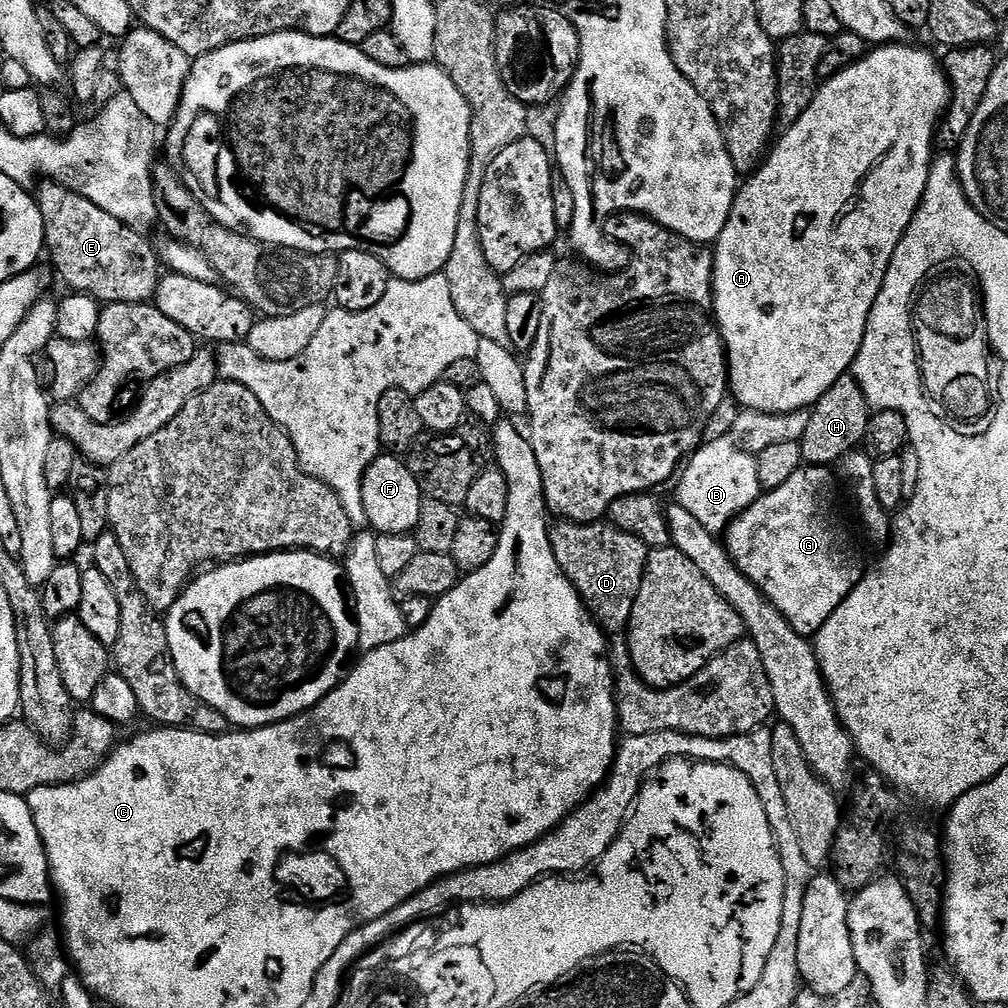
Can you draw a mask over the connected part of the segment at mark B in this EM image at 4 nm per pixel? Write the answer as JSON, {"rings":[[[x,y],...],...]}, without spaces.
{"rings":[[[730,438],[703,443],[681,469],[676,502],[711,532],[723,533],[734,517],[762,494],[755,457],[742,451]]]}

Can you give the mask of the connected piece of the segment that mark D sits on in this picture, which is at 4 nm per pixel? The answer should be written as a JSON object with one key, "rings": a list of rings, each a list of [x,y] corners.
{"rings":[[[560,520],[553,523],[548,537],[562,574],[566,574],[566,578],[574,586],[577,594],[583,598],[588,611],[596,617],[608,638],[612,670],[616,678],[618,728],[624,736],[641,736],[654,734],[658,730],[674,730],[691,736],[726,738],[763,728],[769,723],[768,719],[773,719],[776,711],[774,690],[770,686],[766,666],[762,664],[762,654],[758,654],[758,646],[750,638],[745,638],[734,646],[730,646],[719,656],[710,660],[701,672],[672,688],[652,688],[645,684],[644,679],[634,670],[628,653],[628,623],[630,614],[634,610],[634,602],[638,598],[638,590],[642,586],[650,551],[644,545],[642,538],[634,538],[634,534],[626,534],[626,530],[618,530],[613,524],[607,522],[576,524],[573,520]]]}

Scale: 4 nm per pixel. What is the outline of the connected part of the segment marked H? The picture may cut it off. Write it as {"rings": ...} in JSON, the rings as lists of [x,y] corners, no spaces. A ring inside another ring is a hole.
{"rings":[[[849,374],[838,378],[826,394],[811,409],[810,423],[806,426],[806,434],[800,439],[800,449],[805,465],[832,466],[843,461],[850,452],[857,451],[866,438],[866,426],[874,411],[873,405],[866,402],[866,394],[862,394],[862,386],[855,376]]]}

